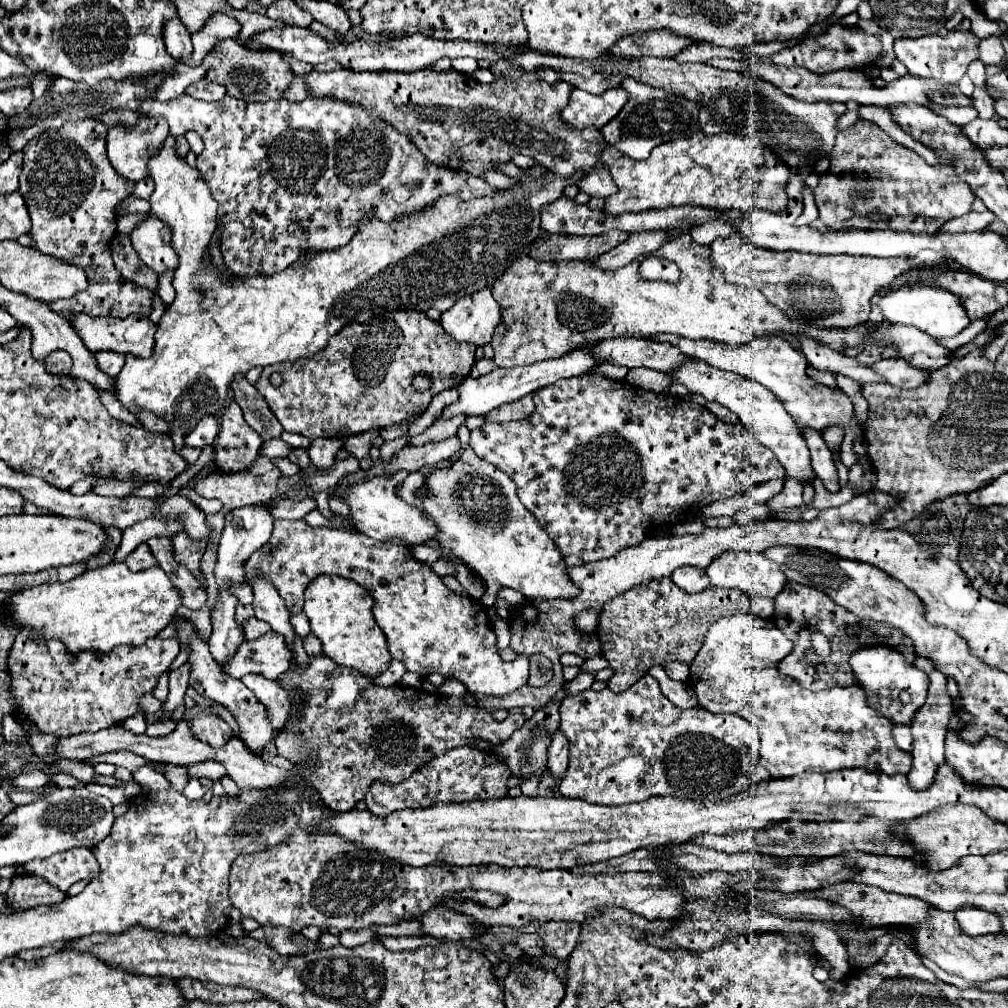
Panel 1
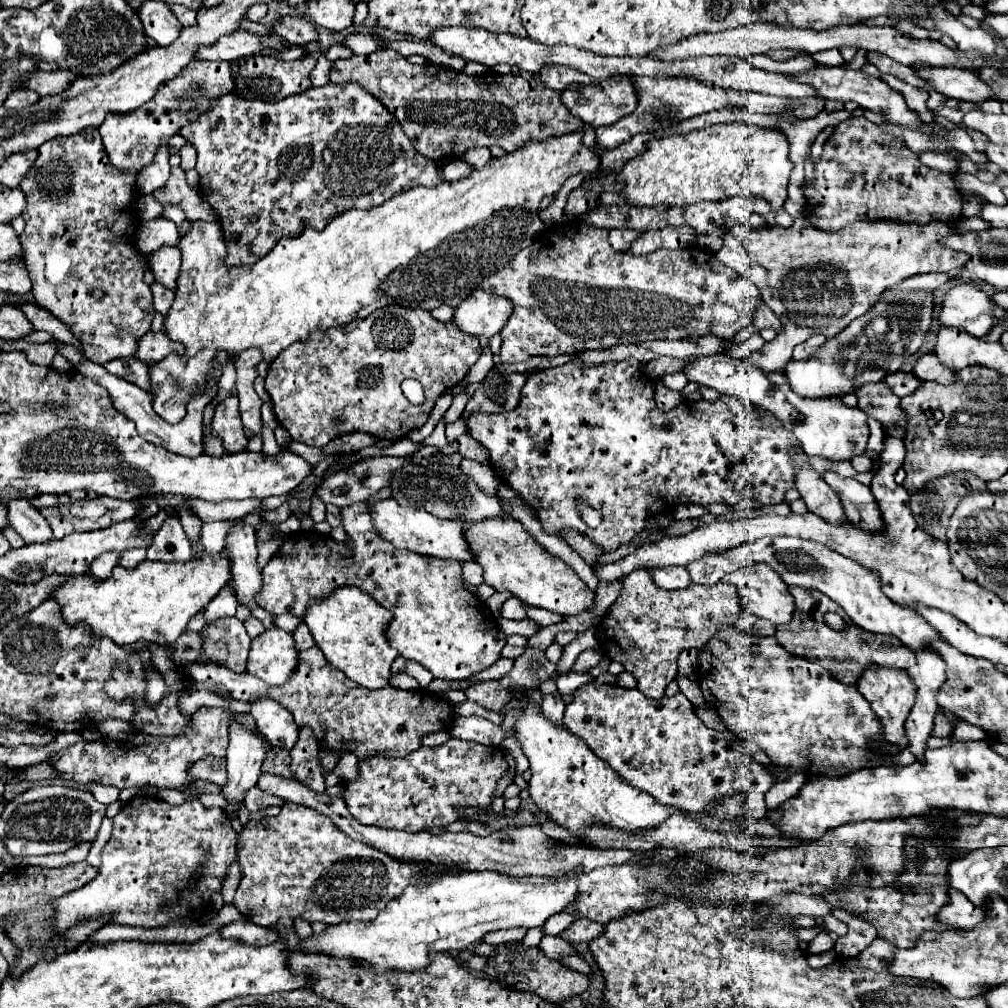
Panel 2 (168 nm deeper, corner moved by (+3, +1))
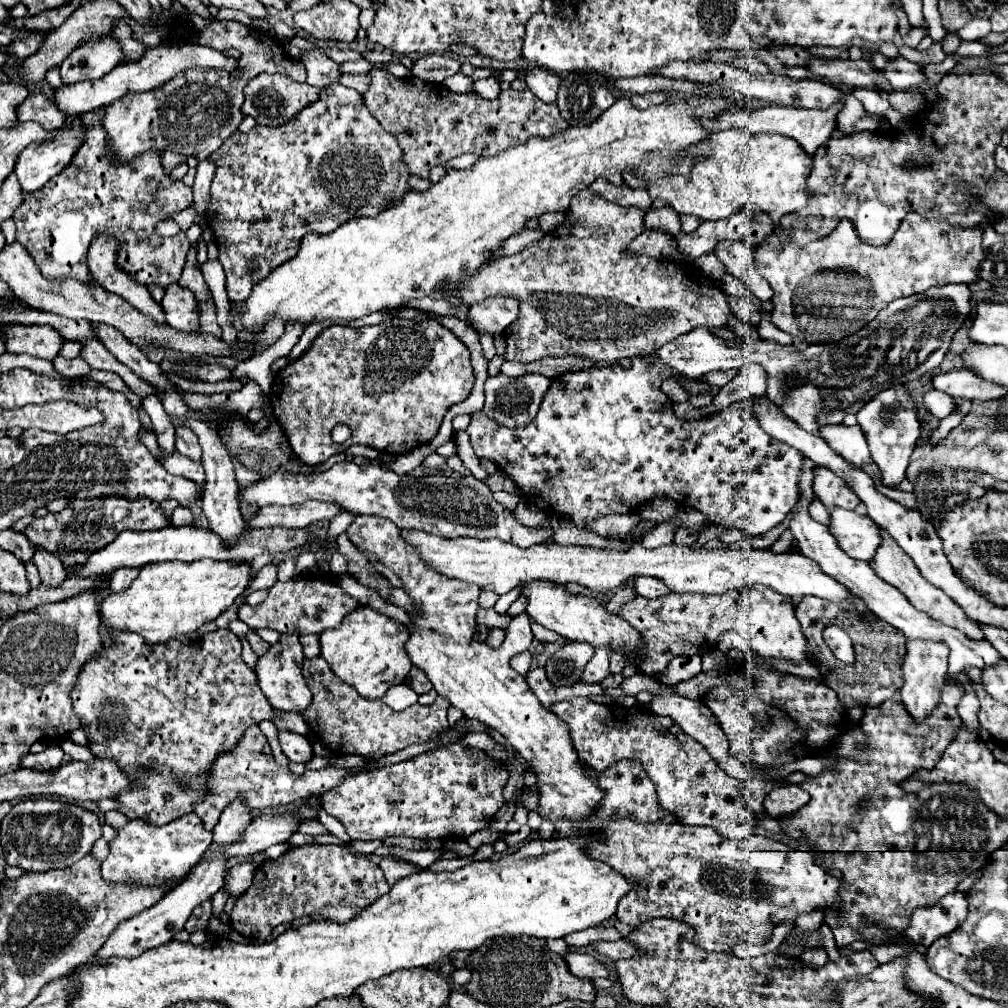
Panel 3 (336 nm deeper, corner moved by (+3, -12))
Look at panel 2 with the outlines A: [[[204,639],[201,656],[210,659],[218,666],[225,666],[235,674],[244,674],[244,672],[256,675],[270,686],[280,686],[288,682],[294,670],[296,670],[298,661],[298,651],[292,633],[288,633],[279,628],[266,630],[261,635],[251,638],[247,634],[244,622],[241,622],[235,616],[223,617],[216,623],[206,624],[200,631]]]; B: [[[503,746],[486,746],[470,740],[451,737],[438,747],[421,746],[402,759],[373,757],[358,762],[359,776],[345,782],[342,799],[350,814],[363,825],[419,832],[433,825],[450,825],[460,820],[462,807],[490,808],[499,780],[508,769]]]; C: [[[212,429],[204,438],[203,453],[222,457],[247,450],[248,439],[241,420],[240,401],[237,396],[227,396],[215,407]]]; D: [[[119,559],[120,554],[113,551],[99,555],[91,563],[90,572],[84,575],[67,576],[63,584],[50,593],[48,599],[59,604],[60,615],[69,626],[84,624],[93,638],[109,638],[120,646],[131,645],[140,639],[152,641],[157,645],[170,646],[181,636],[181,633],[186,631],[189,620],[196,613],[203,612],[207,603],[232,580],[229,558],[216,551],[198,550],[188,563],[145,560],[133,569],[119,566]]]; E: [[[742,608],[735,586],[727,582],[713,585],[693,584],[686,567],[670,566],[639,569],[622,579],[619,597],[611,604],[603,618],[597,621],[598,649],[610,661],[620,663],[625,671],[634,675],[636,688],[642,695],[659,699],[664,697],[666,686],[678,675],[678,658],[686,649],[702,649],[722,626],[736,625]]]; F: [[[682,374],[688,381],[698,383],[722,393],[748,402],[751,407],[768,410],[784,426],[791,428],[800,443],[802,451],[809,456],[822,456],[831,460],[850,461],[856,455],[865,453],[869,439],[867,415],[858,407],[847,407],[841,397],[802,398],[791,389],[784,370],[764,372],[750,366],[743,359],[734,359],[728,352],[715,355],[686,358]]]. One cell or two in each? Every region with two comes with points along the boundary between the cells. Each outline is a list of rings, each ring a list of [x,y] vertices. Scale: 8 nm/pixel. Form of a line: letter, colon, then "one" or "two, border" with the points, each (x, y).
A: two, border (252, 638), (245, 664), (246, 671)
B: one
C: two, border (212, 429), (221, 441), (225, 453)
D: two, border (118, 564), (106, 578), (97, 579), (89, 573)
E: two, border (651, 570), (652, 579), (662, 588), (678, 589), (693, 584)
F: two, border (764, 372), (801, 416), (797, 421), (788, 426)

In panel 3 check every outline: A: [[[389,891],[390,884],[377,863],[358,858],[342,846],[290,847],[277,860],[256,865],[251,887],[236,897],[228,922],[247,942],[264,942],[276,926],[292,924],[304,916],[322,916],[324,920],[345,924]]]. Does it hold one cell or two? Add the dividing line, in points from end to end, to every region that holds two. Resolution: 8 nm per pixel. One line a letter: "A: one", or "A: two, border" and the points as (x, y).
A: one

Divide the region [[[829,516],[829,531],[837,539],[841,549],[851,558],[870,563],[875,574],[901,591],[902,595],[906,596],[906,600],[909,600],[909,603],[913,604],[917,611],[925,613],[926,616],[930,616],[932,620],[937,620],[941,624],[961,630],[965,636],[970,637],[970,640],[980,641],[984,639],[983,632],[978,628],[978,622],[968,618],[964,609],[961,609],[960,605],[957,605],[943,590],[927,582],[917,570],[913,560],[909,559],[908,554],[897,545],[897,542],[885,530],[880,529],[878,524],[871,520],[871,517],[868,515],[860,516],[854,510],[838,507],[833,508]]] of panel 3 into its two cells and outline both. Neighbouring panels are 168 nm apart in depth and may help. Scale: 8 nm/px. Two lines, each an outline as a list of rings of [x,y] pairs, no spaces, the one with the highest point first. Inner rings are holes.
[[[835,507],[830,511],[831,535],[851,558],[871,563],[882,543],[880,527],[868,515]]]
[[[880,529],[880,531],[882,543],[870,563],[875,574],[882,580],[885,580],[885,582],[893,585],[898,591],[901,591],[902,595],[906,596],[906,600],[909,600],[909,603],[913,604],[917,611],[925,613],[926,616],[930,616],[932,620],[937,620],[941,624],[946,624],[947,626],[961,630],[961,632],[965,633],[965,636],[970,637],[970,640],[983,640],[984,634],[978,628],[978,622],[974,622],[974,620],[968,618],[964,609],[961,609],[960,605],[957,605],[943,590],[927,582],[921,576],[919,570],[917,570],[917,566],[915,566],[913,560],[909,559],[908,554],[897,545],[897,542],[885,530]]]

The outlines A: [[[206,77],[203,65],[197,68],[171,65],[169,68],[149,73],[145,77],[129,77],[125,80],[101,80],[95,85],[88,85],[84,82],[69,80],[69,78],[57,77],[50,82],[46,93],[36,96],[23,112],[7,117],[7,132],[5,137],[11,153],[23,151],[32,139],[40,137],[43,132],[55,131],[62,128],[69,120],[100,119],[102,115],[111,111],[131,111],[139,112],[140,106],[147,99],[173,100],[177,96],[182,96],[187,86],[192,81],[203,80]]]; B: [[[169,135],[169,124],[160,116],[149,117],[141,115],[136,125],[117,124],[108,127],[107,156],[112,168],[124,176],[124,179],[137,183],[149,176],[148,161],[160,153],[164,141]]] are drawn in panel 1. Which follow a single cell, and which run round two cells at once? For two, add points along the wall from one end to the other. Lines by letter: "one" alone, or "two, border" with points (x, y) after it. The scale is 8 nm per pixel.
A: two, border (178, 66), (176, 71), (170, 74), (152, 95), (153, 98)
B: one

